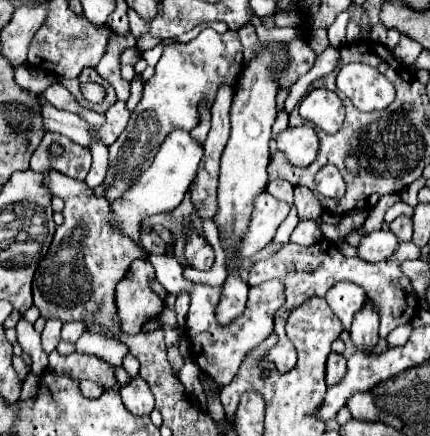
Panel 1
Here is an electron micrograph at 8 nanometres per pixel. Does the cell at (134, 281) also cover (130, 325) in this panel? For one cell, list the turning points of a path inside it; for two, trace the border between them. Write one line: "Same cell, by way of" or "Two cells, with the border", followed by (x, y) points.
Same cell, by way of (129, 307)

